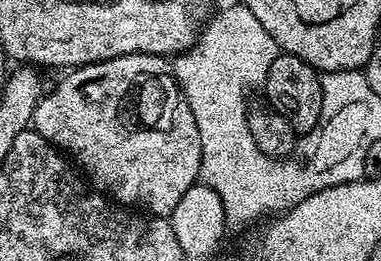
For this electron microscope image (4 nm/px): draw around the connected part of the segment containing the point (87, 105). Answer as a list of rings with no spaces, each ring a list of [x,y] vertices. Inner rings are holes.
[[[129,54],[112,60],[79,66],[71,69],[67,74],[70,75],[51,94],[49,91],[39,100],[38,107],[34,109],[32,129],[40,136],[44,136],[44,140],[48,140],[54,146],[57,146],[59,151],[69,155],[76,163],[77,169],[88,179],[89,185],[105,194],[117,205],[123,208],[137,208],[155,218],[169,219],[170,213],[176,208],[176,204],[180,204],[184,192],[188,192],[188,188],[192,188],[199,181],[202,172],[202,149],[200,148],[200,132],[196,128],[196,116],[192,116],[192,108],[188,108],[186,97],[183,96],[182,90],[178,87],[178,81],[174,79],[167,59],[157,54]]]

